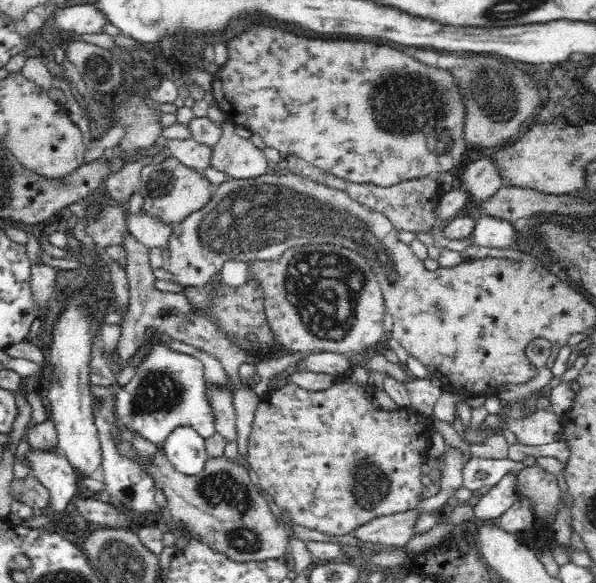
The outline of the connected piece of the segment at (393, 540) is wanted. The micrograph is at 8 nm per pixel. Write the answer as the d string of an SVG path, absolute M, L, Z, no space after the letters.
M414 510L380 516L350 529L348 533L362 543L382 543L387 547L404 546L413 535L413 523L417 519Z

